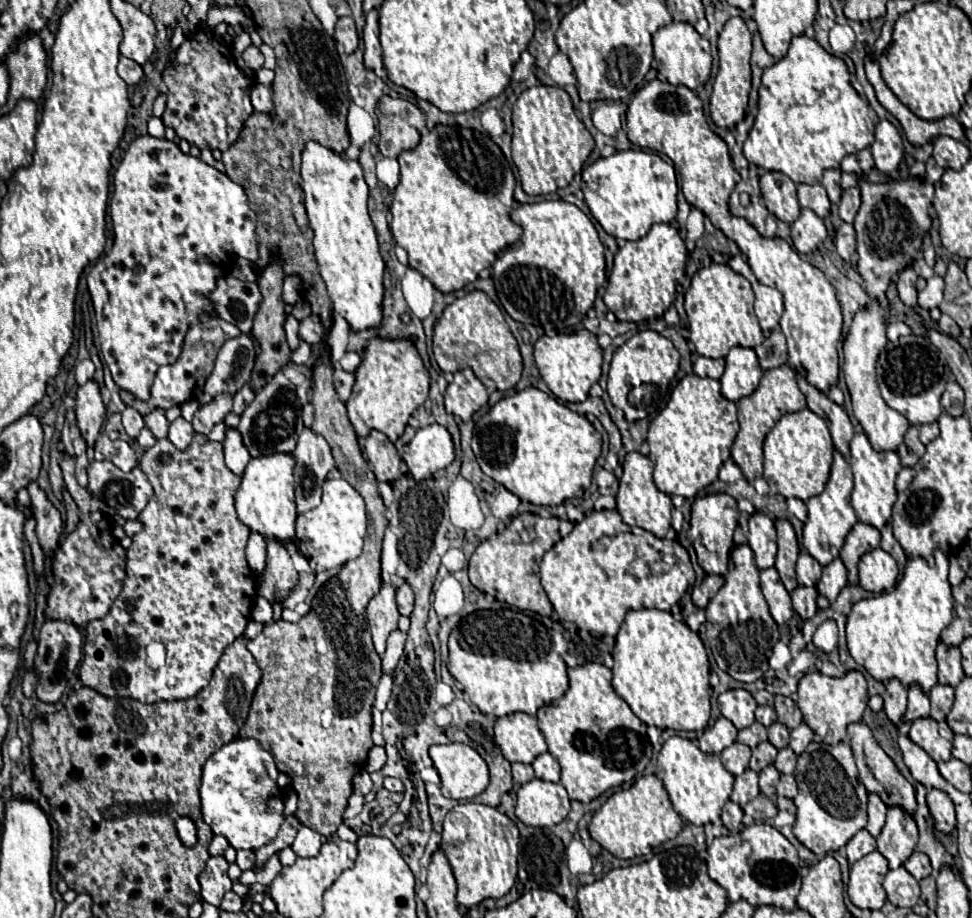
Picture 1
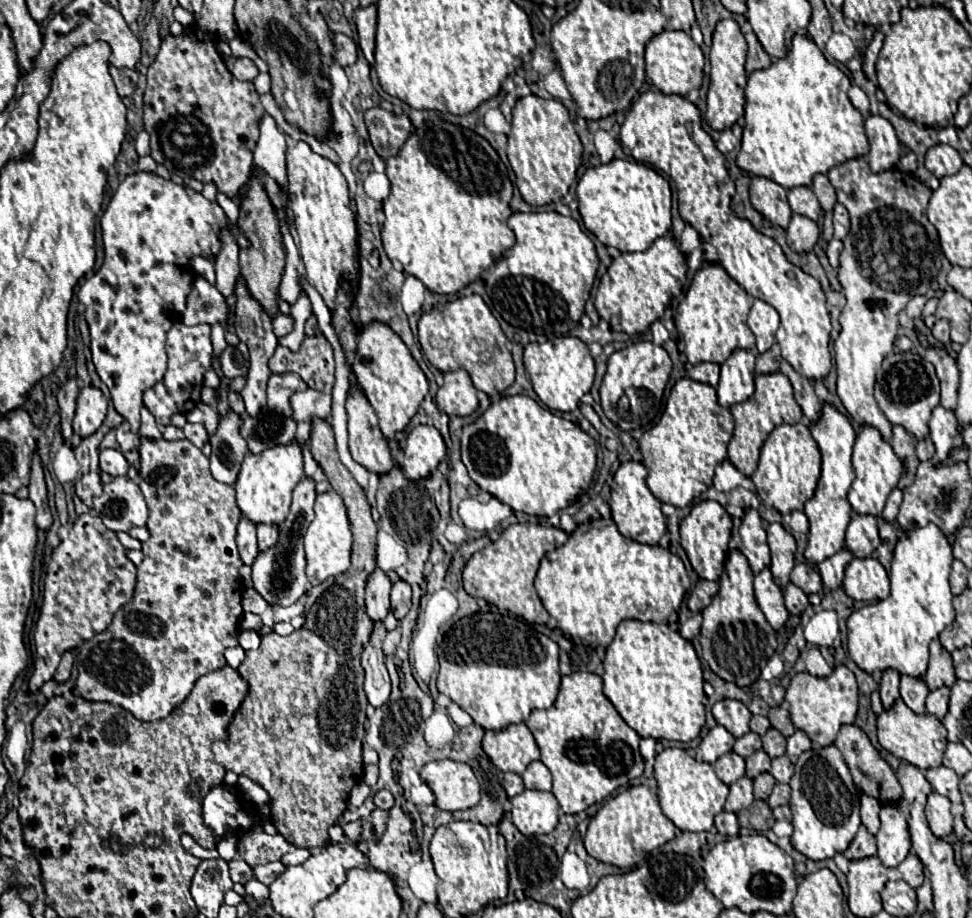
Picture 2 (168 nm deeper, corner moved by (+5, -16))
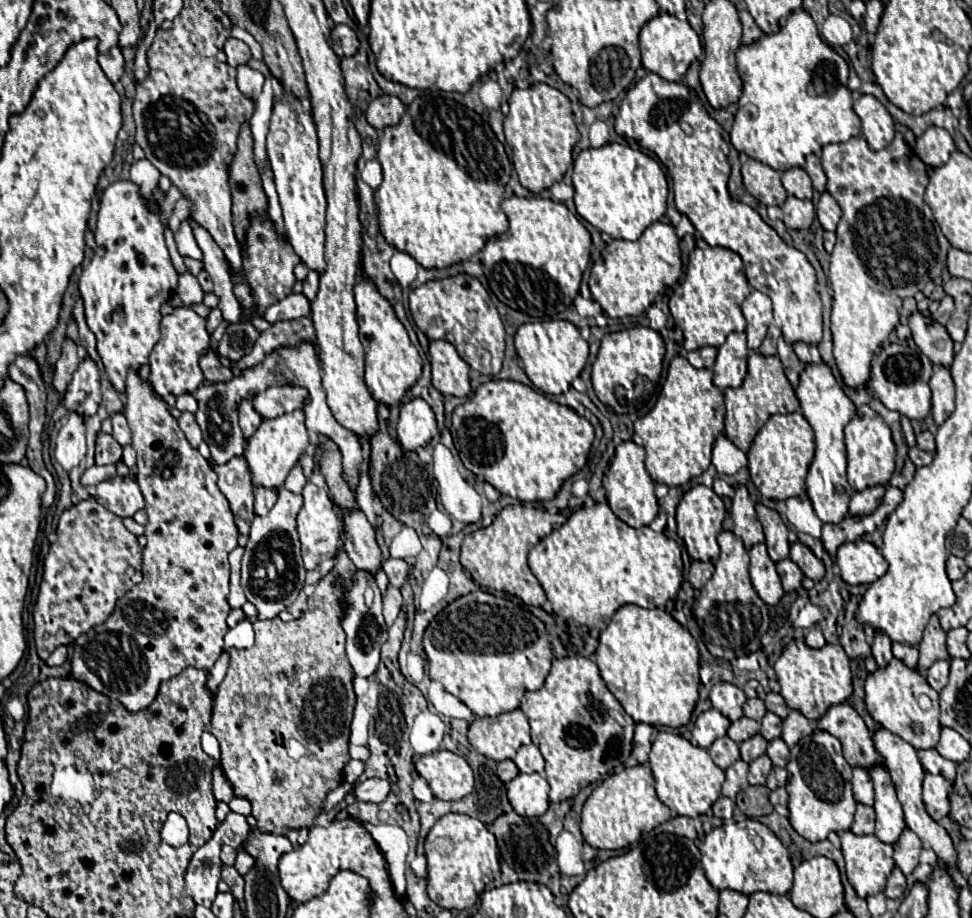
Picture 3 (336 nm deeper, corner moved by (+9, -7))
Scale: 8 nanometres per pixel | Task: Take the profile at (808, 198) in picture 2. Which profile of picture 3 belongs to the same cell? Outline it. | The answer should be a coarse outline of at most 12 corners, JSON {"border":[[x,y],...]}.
{"border":[[801,167],[783,171],[789,195],[811,199],[811,179]]}

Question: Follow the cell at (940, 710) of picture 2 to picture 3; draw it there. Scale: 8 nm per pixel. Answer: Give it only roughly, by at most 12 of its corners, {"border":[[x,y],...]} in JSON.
{"border":[[935,661],[927,669],[927,681],[941,691],[949,681],[949,661]]}

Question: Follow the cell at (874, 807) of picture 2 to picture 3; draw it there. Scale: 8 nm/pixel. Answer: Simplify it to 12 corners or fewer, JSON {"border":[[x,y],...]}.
{"border":[[853,767],[851,785],[859,803],[873,805],[867,769]]}

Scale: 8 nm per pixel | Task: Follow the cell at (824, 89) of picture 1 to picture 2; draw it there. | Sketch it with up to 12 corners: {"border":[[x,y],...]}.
{"border":[[807,36],[745,88],[737,166],[785,190],[867,156]]}

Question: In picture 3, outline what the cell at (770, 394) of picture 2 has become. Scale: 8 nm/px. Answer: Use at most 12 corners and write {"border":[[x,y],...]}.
{"border":[[749,355],[725,389],[725,435],[749,451],[773,413],[799,409],[777,355]]}

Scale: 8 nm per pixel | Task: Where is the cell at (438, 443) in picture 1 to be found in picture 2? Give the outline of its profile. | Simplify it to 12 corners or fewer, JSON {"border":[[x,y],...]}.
{"border":[[415,426],[403,450],[409,480],[433,474],[445,458],[437,428]]}

